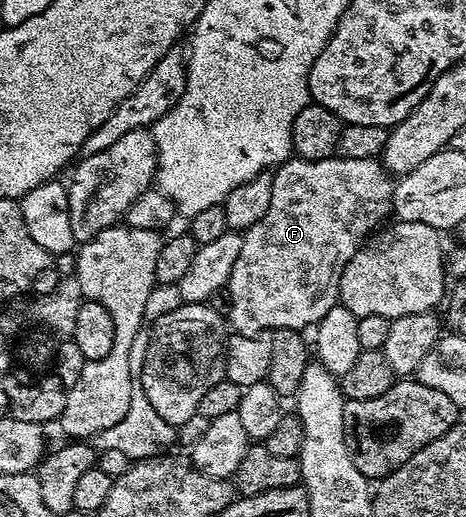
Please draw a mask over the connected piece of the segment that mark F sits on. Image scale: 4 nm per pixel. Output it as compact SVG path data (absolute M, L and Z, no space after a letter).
M290 157L272 172L272 177L271 206L241 235L243 250L229 278L231 309L227 323L239 335L260 335L279 329L301 331L316 325L332 307L338 306L344 267L385 223L384 219L390 218L393 209L395 179L380 158L303 160Z

